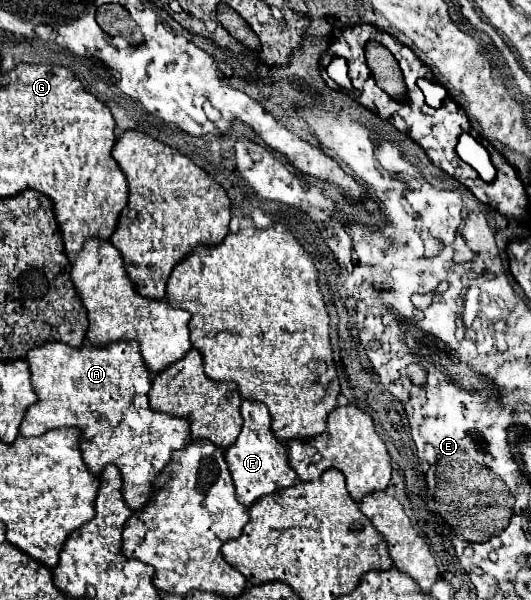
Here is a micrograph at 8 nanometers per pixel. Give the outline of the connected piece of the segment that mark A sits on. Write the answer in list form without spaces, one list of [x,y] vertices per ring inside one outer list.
[[[117,340],[117,342],[111,342],[107,346],[93,346],[89,342],[85,342],[81,348],[71,348],[67,344],[59,344],[59,342],[45,342],[43,346],[37,346],[33,350],[29,350],[27,354],[27,362],[29,362],[29,368],[31,368],[31,382],[33,382],[33,388],[37,392],[37,402],[33,406],[27,408],[25,412],[25,418],[21,422],[21,434],[23,436],[41,436],[53,428],[63,428],[63,426],[77,426],[83,436],[81,436],[81,452],[83,452],[83,460],[85,464],[93,470],[95,476],[99,476],[103,472],[103,468],[107,464],[115,464],[119,470],[121,470],[121,478],[123,478],[123,488],[121,488],[121,494],[127,502],[127,506],[131,510],[139,510],[147,504],[149,496],[151,496],[151,482],[163,472],[163,468],[167,466],[167,462],[171,460],[171,454],[175,450],[181,450],[185,448],[187,440],[189,440],[189,422],[185,418],[179,418],[179,416],[169,416],[169,414],[163,414],[163,412],[155,412],[149,408],[149,398],[147,398],[147,392],[151,388],[151,372],[147,370],[143,358],[141,358],[141,352],[139,352],[139,342],[137,340]]]

